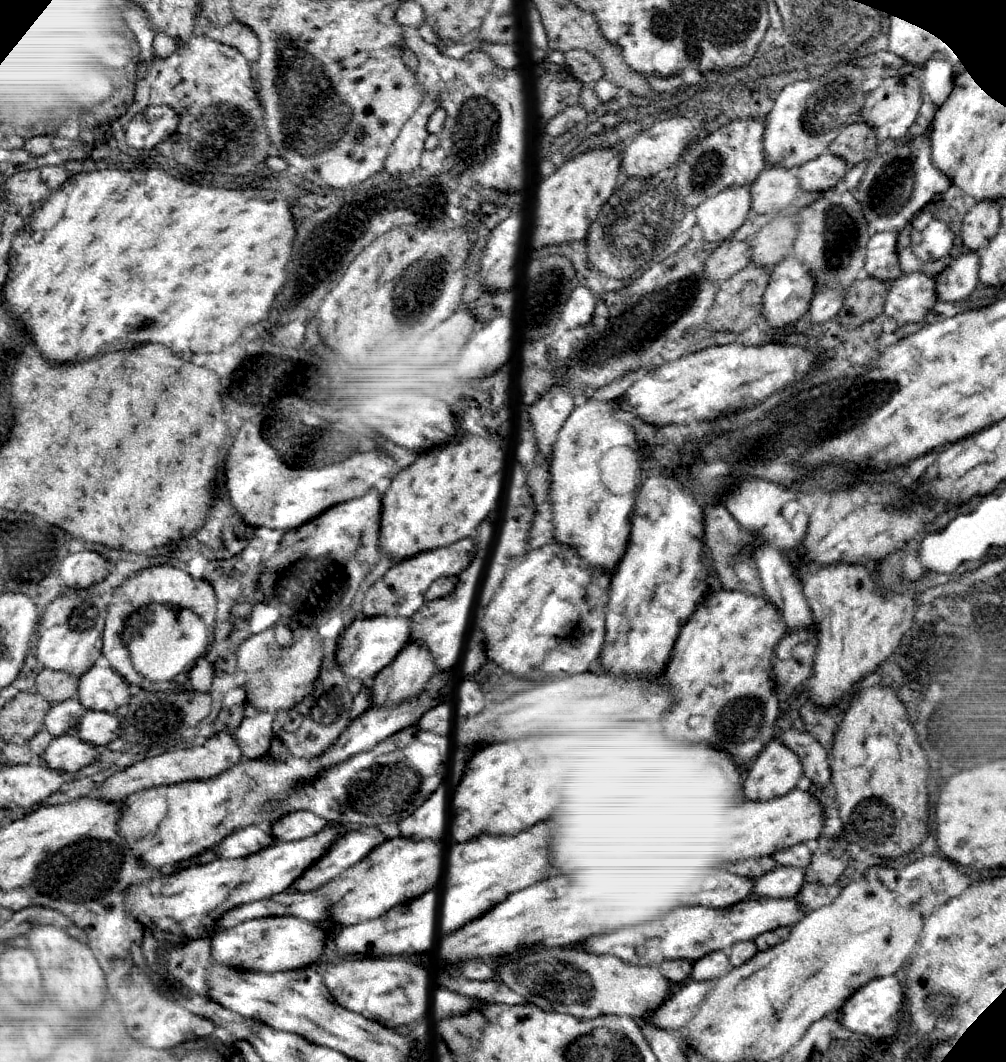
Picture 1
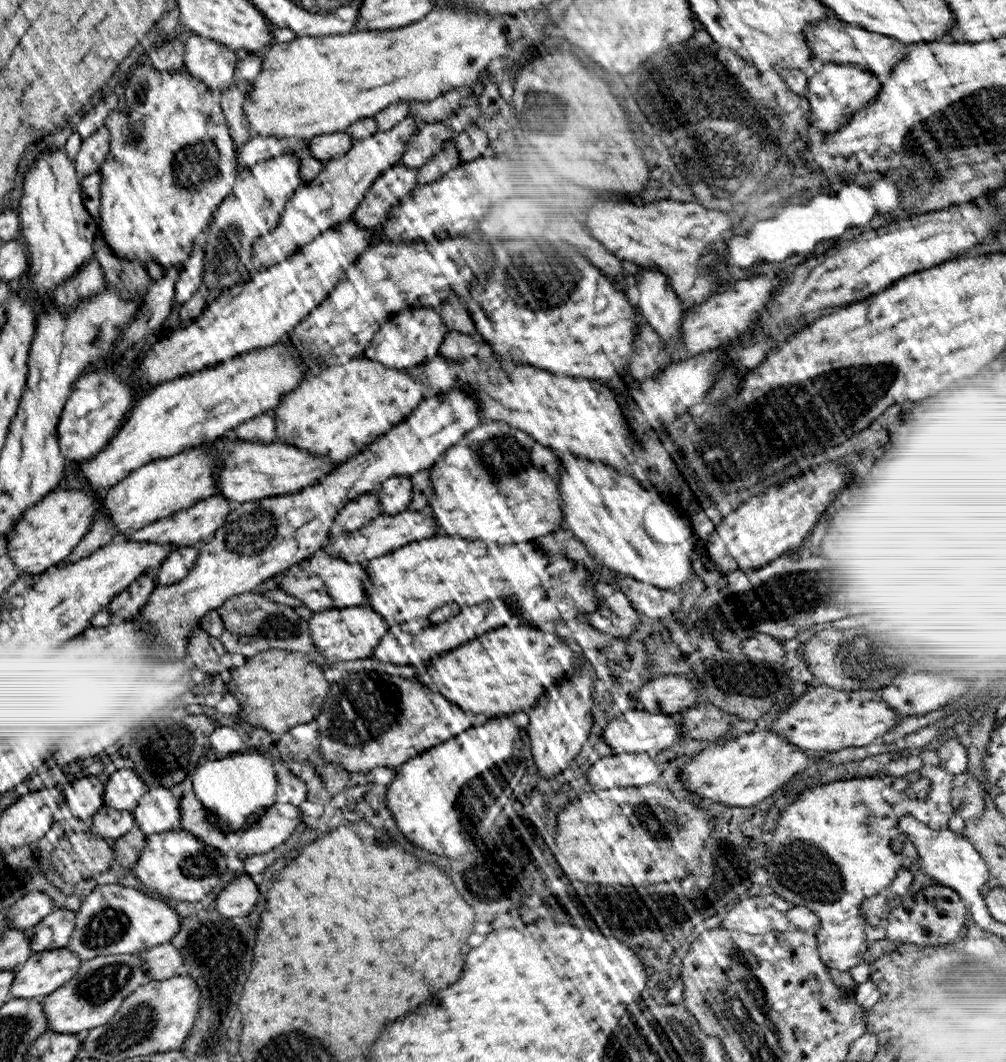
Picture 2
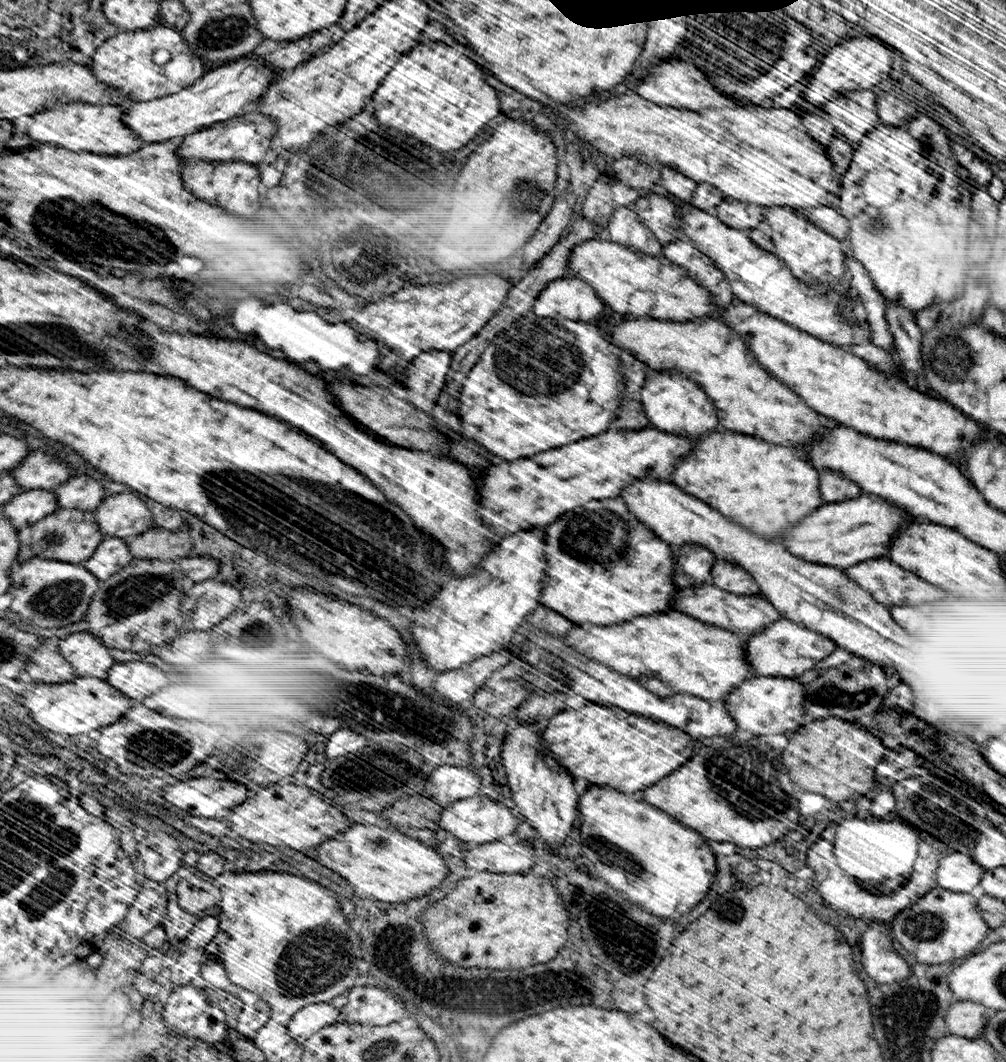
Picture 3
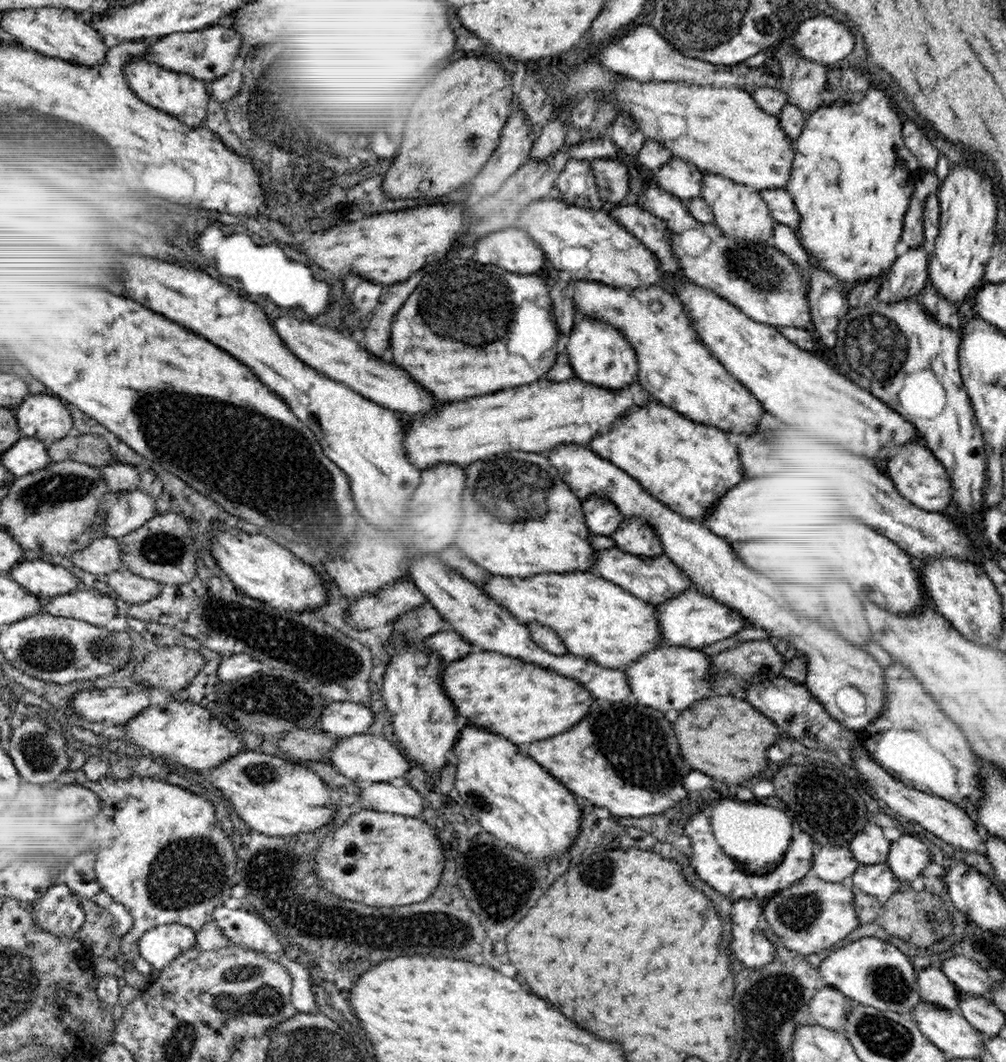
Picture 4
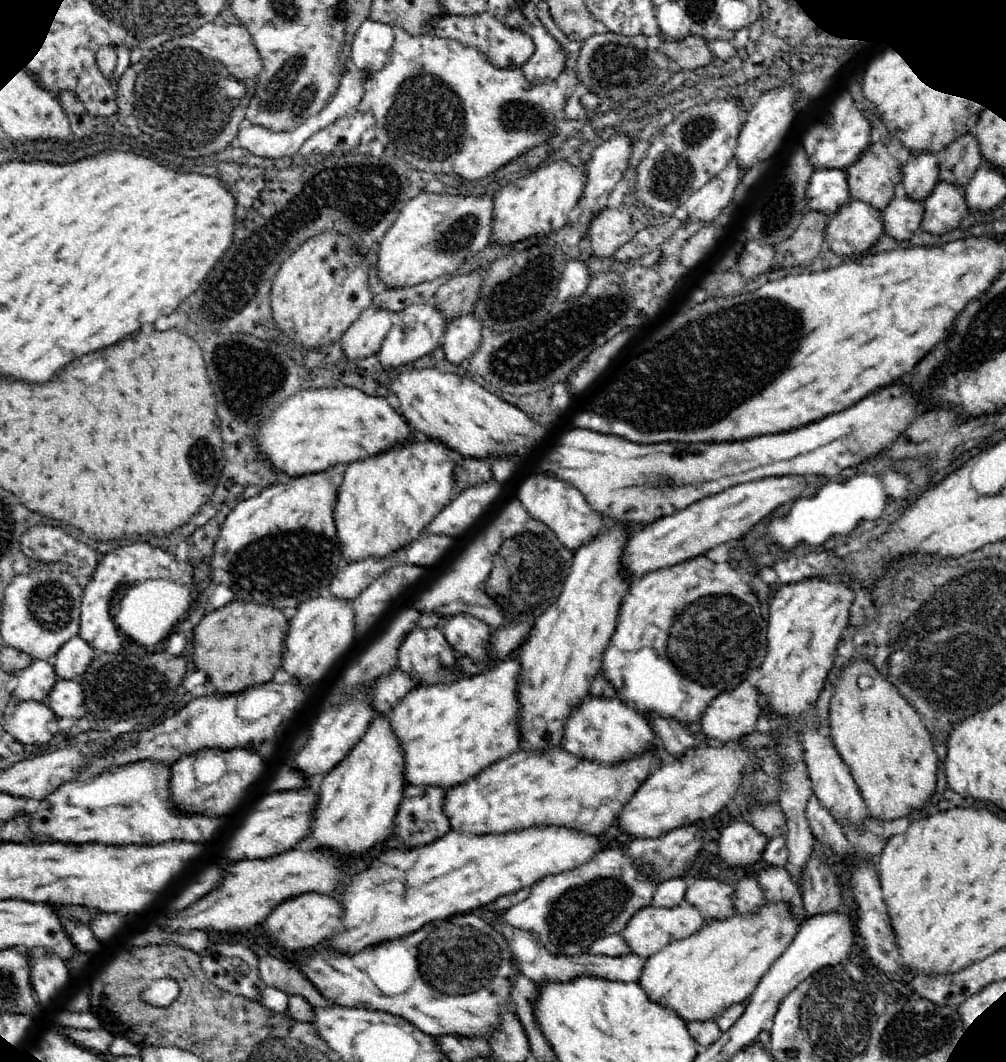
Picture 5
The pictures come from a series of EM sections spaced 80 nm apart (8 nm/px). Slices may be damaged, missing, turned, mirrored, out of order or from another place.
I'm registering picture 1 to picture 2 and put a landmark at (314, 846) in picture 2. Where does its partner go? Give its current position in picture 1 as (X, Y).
(168, 544)

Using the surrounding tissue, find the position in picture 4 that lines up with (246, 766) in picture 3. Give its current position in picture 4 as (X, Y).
(132, 679)

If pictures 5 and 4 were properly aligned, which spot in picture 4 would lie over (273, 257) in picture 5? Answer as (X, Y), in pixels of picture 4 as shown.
(395, 915)

